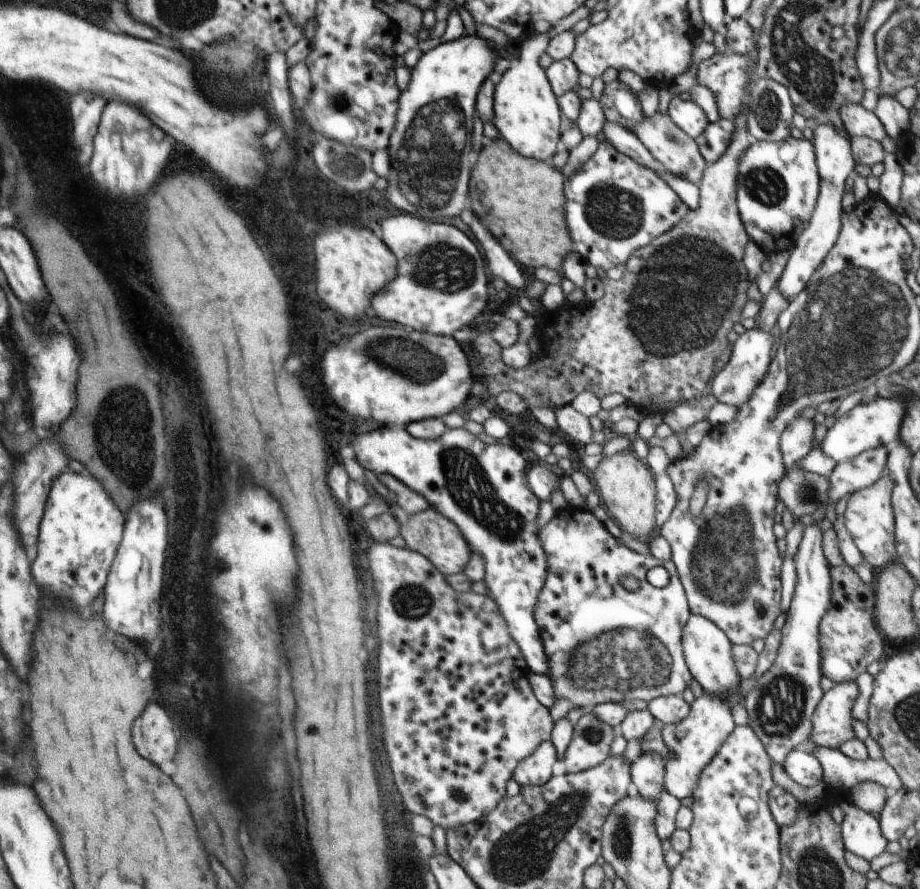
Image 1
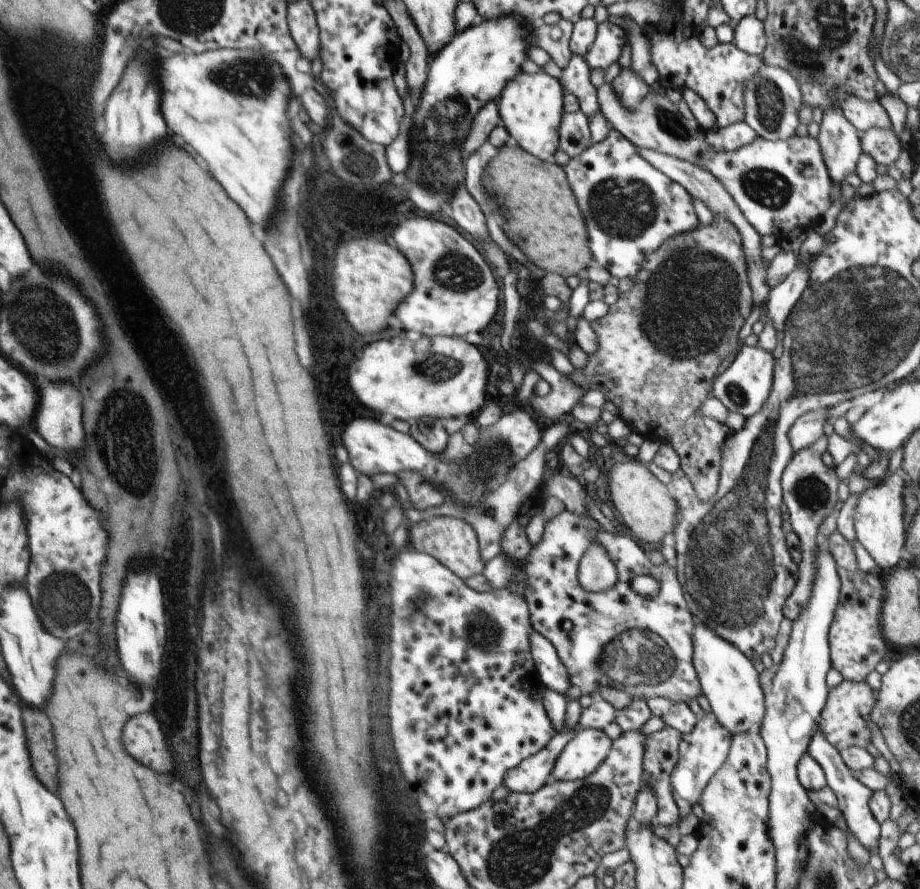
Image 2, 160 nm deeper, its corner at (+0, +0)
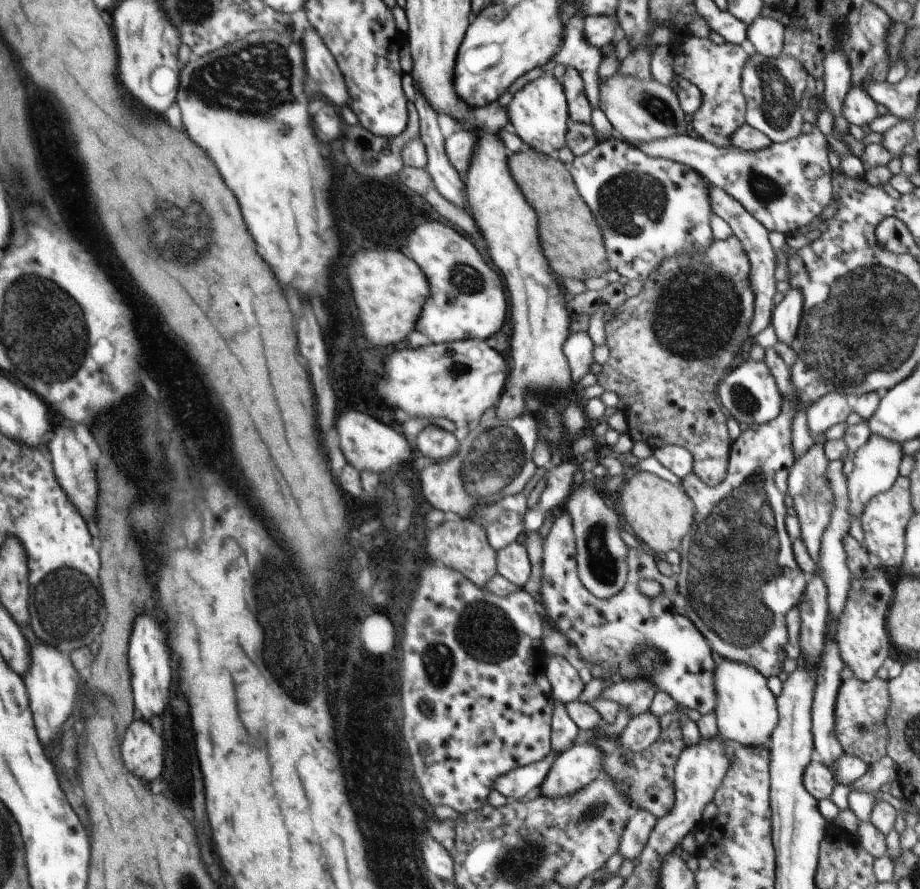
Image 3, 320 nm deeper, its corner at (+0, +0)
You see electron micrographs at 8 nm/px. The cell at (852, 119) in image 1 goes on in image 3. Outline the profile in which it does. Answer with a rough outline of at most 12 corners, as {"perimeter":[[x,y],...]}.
{"perimeter":[[852,87],[842,114],[863,129],[878,116],[865,88]]}

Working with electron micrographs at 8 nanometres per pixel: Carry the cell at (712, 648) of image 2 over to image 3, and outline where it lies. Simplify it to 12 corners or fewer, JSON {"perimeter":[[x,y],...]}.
{"perimeter":[[715,657],[719,734],[767,746],[776,697],[754,666]]}

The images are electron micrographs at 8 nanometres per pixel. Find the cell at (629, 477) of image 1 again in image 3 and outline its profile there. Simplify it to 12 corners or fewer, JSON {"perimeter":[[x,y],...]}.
{"perimeter":[[638,471],[620,488],[622,516],[655,555],[694,524],[681,487]]}

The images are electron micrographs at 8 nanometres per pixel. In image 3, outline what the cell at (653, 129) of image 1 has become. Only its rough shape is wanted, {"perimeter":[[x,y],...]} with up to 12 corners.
{"perimeter":[[617,72],[598,107],[632,144],[691,132],[672,87]]}

